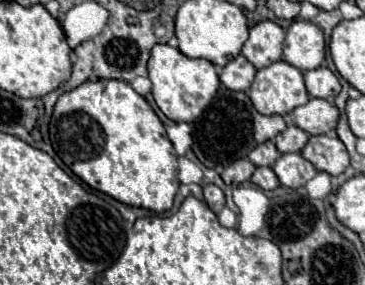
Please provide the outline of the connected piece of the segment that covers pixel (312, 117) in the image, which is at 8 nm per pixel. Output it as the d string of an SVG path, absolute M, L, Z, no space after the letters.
M309 99L291 111L291 121L309 135L325 135L337 127L339 111L327 99Z

